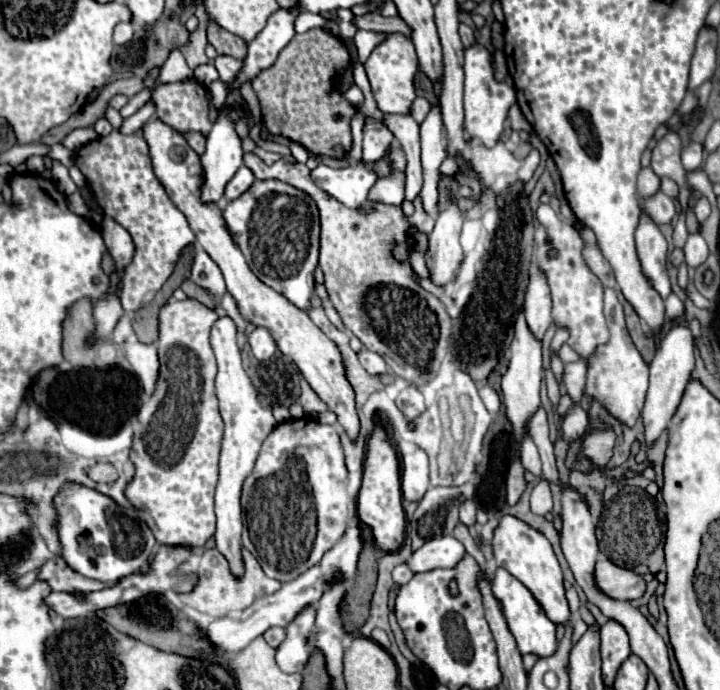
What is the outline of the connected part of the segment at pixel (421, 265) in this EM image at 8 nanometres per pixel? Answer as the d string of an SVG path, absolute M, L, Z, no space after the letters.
M412 249L409 254L409 260L412 262L412 268L414 268L414 272L416 272L420 278L430 278L430 274L428 274L428 268L426 268L424 254Z

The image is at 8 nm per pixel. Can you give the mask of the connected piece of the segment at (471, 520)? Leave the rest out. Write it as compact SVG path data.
M472 500L462 502L462 506L460 506L460 522L466 524L466 526L476 524L476 504Z

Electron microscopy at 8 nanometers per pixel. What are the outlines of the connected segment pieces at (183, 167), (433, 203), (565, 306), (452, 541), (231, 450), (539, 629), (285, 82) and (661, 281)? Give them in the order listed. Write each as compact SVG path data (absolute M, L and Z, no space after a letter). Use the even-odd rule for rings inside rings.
M154 120L148 126L144 126L144 138L148 142L152 166L154 166L158 180L162 182L162 186L166 188L168 196L174 200L178 210L186 216L186 220L196 236L196 242L220 266L226 286L228 286L228 292L236 298L244 320L252 322L256 326L264 326L272 332L280 352L294 360L300 374L308 380L308 384L314 388L314 392L338 416L338 422L348 432L348 436L356 438L360 422L358 422L358 414L356 414L356 406L354 406L354 390L344 376L344 364L342 364L342 356L340 356L340 350L336 348L336 344L310 320L310 316L304 310L292 306L282 294L278 294L276 290L272 290L270 286L266 286L264 282L260 282L256 278L256 274L250 270L242 250L236 246L236 242L228 234L228 228L224 226L222 208L216 202L212 202L212 206L200 202L200 182L204 182L204 170L200 170L200 158L188 146L186 138L160 120Z
M440 108L430 110L430 114L420 126L420 138L422 138L422 168L424 168L424 186L422 186L420 198L424 202L424 210L436 216L438 214L440 162L446 158Z
M542 204L538 208L536 218L550 236L550 242L538 244L538 254L536 254L534 260L538 262L538 266L548 276L548 284L550 284L550 290L552 290L552 316L554 316L554 322L558 326L566 326L570 330L568 344L574 346L580 352L580 356L586 360L598 344L608 342L608 328L606 328L606 320L604 320L604 314L602 314L604 286L590 272L590 268L586 266L586 262L582 258L584 242L582 242L580 234L576 232L576 228L570 226L570 224L564 224L548 204ZM550 248L558 250L556 258L548 256Z
M454 536L432 538L420 550L410 556L410 570L412 572L428 572L436 568L456 568L458 562L464 558L466 548Z
M224 316L220 318L212 328L212 348L218 362L218 376L216 376L216 394L220 400L220 414L224 418L224 440L222 440L222 456L220 456L220 480L216 488L216 548L222 552L222 556L228 560L228 566L232 570L234 578L244 576L244 560L242 560L242 506L240 506L240 490L244 484L244 478L254 468L254 462L258 458L260 446L264 438L274 430L276 420L270 410L262 406L262 402L256 398L256 390L242 368L240 360L240 348L236 342L236 326L234 322Z
M498 568L496 576L492 580L492 594L500 602L506 624L508 624L512 636L516 638L518 650L522 654L536 654L540 658L554 654L554 650L556 650L556 624L546 618L540 604L536 602L536 598L530 594L530 590L522 582L512 578L512 574L508 574L504 568Z
M312 28L306 34L296 34L278 60L268 70L254 78L254 90L260 100L262 120L272 134L280 134L292 142L302 144L316 158L346 158L352 150L350 120L356 108L340 92L338 74L350 64L344 42L322 28Z
M644 210L636 228L636 248L644 274L650 278L652 286L660 292L660 296L666 298L672 292L666 274L666 240L658 224L654 224L648 214L644 214Z

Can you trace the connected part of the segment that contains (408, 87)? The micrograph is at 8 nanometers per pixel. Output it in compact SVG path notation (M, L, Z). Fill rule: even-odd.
M388 34L386 40L376 46L376 50L370 54L364 66L366 66L366 74L372 84L372 92L378 102L378 108L390 114L410 114L410 106L416 98L414 76L418 72L418 58L416 58L412 40L404 34Z

